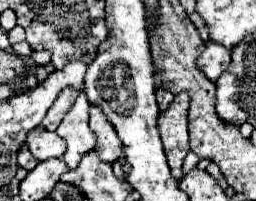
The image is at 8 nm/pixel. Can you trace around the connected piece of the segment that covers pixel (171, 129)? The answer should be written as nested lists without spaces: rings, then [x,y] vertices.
[[[187,91],[175,95],[167,111],[159,115],[159,131],[161,131],[161,141],[165,147],[165,155],[171,167],[173,177],[179,181],[181,175],[181,165],[185,155],[191,151],[189,149],[189,131],[187,131],[187,111],[189,111],[189,95]]]

